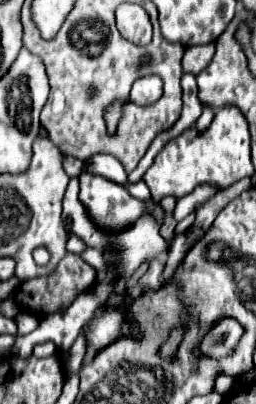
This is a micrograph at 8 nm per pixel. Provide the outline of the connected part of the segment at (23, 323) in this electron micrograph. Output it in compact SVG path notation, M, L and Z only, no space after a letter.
M20 313L20 315L16 317L16 321L18 321L18 335L20 335L20 337L32 333L32 331L38 327L38 321L36 321L34 317L30 317L28 313Z

